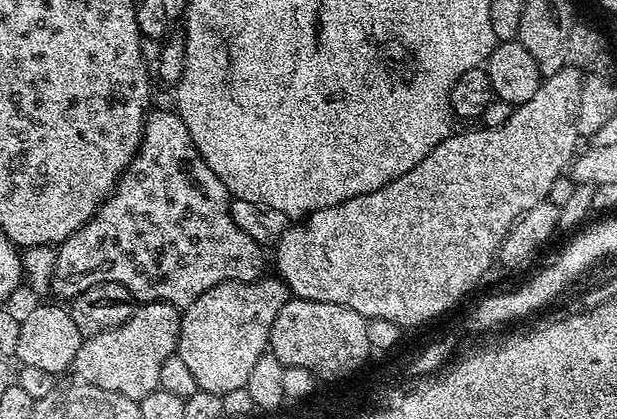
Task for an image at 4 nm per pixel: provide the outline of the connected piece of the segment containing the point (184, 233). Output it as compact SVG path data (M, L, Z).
M151 109L146 115L146 127L142 129L142 142L138 146L138 152L126 166L126 171L118 179L118 183L114 186L109 198L99 206L98 211L76 233L68 236L57 247L54 278L50 282L49 293L51 295L59 294L60 297L66 298L65 300L73 300L77 294L92 288L96 284L111 282L128 288L128 292L132 292L132 296L139 303L167 302L173 306L185 308L194 303L200 296L204 296L204 292L208 292L208 288L212 288L221 282L254 281L263 273L262 254L264 254L264 250L263 247L256 245L252 240L252 236L244 236L244 232L240 232L240 228L236 228L236 224L232 224L232 216L230 215L231 201L232 195L230 191L216 176L216 172L212 172L212 168L208 168L208 164L200 156L200 152L196 148L196 144L192 140L192 136L188 132L182 117L173 109Z

